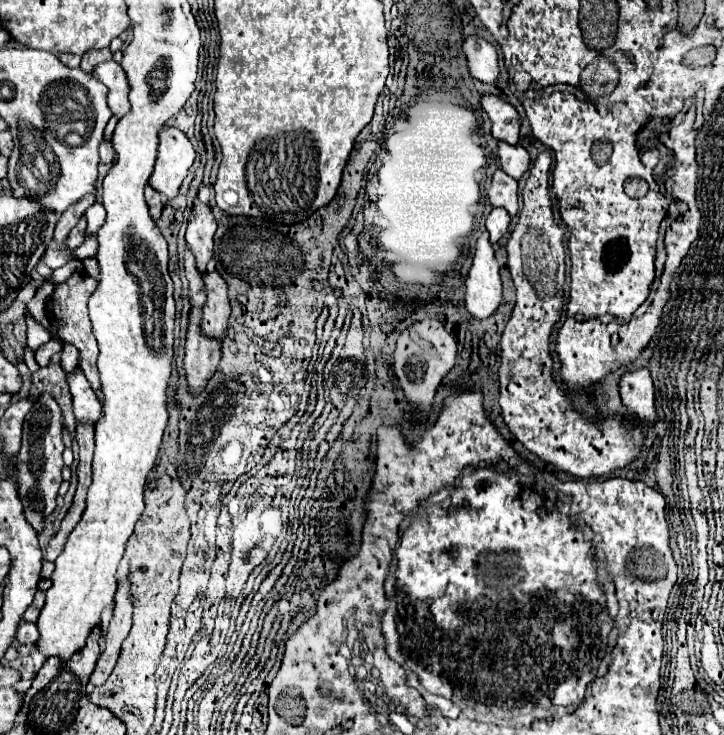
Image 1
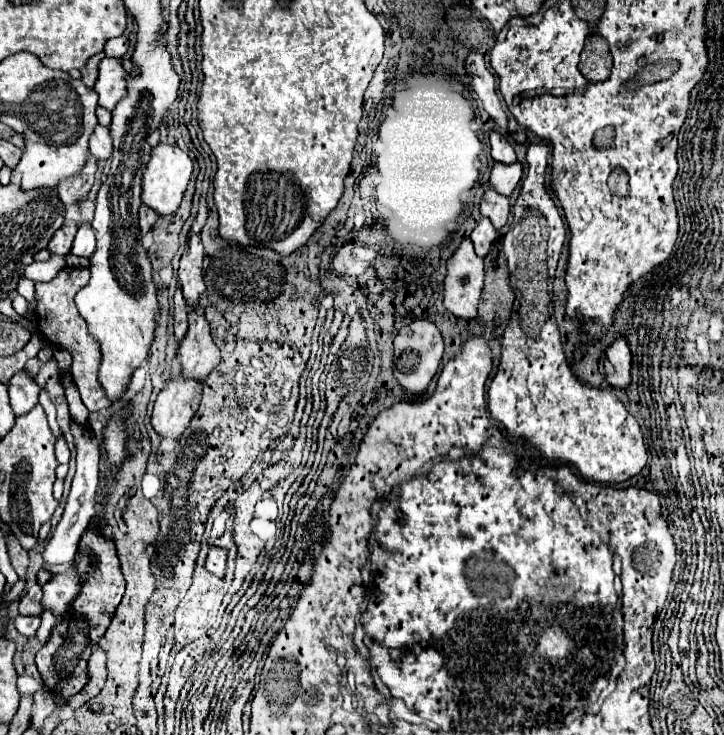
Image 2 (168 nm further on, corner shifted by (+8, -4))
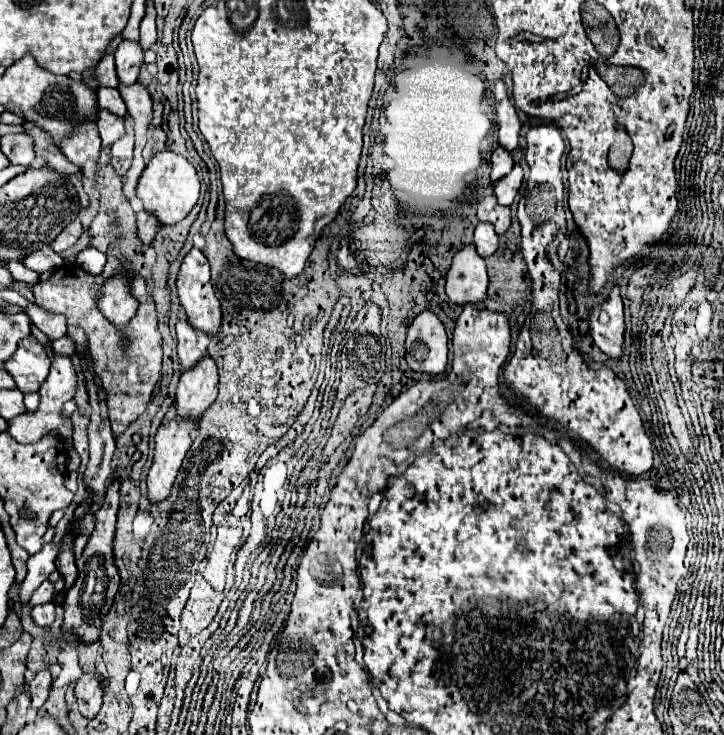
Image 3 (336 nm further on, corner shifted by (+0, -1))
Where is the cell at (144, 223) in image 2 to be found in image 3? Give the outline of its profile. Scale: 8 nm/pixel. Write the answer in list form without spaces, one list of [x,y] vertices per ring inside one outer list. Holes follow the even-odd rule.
[[[140,211],[136,215],[136,233],[138,233],[138,239],[140,239],[140,243],[144,247],[146,245],[152,245],[154,235],[156,235],[156,219],[150,213]]]

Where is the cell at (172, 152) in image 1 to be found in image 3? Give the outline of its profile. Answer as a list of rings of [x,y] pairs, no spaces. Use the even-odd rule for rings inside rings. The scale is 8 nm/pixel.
[[[162,151],[156,153],[144,167],[136,185],[136,197],[144,203],[144,211],[152,213],[160,225],[174,225],[182,221],[198,203],[200,179],[196,175],[196,169],[182,155]]]

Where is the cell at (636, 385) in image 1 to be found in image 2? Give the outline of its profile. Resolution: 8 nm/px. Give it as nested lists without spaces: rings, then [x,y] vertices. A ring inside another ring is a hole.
[[[622,338],[616,340],[606,350],[606,354],[602,356],[602,360],[610,362],[616,368],[616,374],[614,376],[606,376],[608,384],[612,388],[626,390],[630,386],[630,378],[632,378],[632,354],[630,354],[630,348],[628,348],[626,340],[622,340]]]

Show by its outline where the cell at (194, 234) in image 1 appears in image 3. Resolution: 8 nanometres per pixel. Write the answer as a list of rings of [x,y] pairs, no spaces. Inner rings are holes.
[[[190,249],[190,253],[184,257],[178,277],[176,277],[176,289],[178,289],[178,299],[180,307],[184,309],[186,321],[196,329],[206,335],[216,335],[220,325],[222,325],[222,311],[220,311],[220,301],[216,299],[216,293],[210,285],[210,265],[208,259],[200,249]]]

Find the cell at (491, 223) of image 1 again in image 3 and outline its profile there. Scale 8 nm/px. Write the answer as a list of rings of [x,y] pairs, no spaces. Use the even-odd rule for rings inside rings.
[[[478,223],[476,231],[474,231],[474,245],[476,245],[480,257],[490,257],[498,249],[498,235],[494,233],[492,225]]]

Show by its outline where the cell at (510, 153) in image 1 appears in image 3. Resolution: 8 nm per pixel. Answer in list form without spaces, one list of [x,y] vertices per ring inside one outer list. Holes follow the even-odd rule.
[[[514,165],[514,169],[508,173],[508,177],[500,179],[496,185],[494,185],[494,195],[498,199],[500,205],[512,205],[518,189],[522,185],[522,167],[520,165]]]

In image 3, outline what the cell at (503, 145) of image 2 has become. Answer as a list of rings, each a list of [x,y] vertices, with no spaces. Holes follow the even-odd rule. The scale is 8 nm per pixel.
[[[496,147],[492,157],[490,157],[490,165],[492,165],[492,173],[490,173],[490,181],[496,183],[500,181],[502,177],[506,177],[512,167],[514,167],[514,161],[512,161],[512,155],[506,151],[506,149],[500,149]]]

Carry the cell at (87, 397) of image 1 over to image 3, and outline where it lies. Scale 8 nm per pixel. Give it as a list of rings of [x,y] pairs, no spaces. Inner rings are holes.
[[[50,543],[50,545],[44,545],[44,549],[36,555],[32,555],[28,559],[28,575],[26,579],[22,581],[20,585],[20,603],[28,603],[30,597],[32,597],[32,591],[48,579],[48,575],[56,569],[54,561],[56,561],[56,555],[60,551],[60,543]]]

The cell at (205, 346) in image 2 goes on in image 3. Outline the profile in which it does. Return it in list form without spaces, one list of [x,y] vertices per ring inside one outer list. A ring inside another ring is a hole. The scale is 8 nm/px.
[[[204,355],[192,373],[182,373],[176,391],[176,415],[198,423],[204,409],[208,409],[218,395],[218,371],[214,361]]]

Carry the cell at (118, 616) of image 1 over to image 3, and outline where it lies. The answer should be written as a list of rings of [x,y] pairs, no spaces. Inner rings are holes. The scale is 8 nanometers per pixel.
[[[82,675],[76,683],[76,699],[78,699],[78,709],[86,719],[94,719],[102,707],[102,685],[98,677]]]

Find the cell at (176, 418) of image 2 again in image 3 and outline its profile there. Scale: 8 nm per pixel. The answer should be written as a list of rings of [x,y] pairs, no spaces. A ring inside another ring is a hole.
[[[176,417],[168,423],[168,425],[162,425],[156,433],[156,447],[154,447],[154,461],[152,461],[152,467],[148,469],[148,477],[146,477],[146,483],[148,483],[148,499],[150,503],[160,503],[164,499],[170,497],[170,489],[172,489],[172,483],[178,475],[178,469],[186,457],[186,451],[190,449],[192,445],[192,433],[196,429],[188,429],[188,425],[180,425],[180,421],[176,421]]]

